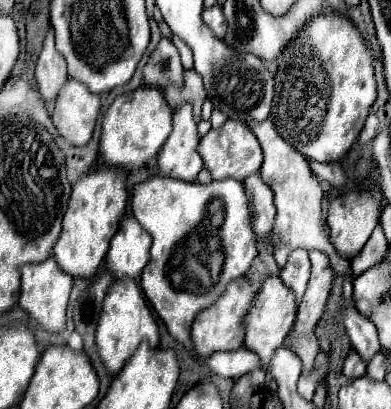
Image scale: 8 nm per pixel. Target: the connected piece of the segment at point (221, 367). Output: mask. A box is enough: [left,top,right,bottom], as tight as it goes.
[204,346,264,380]

